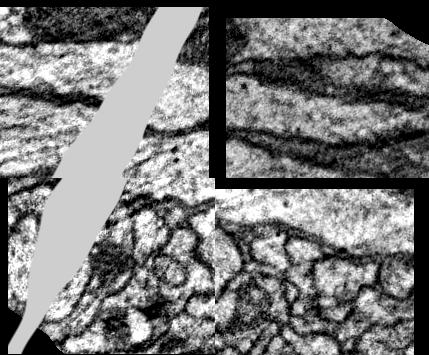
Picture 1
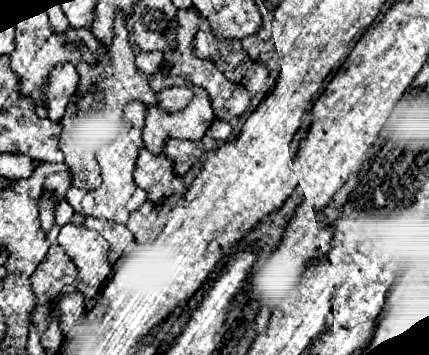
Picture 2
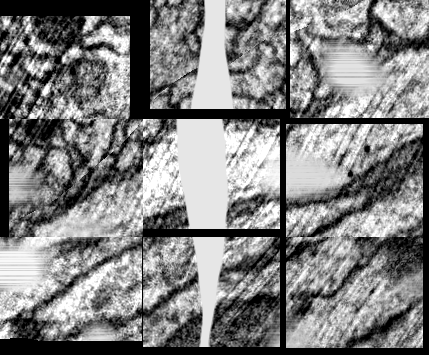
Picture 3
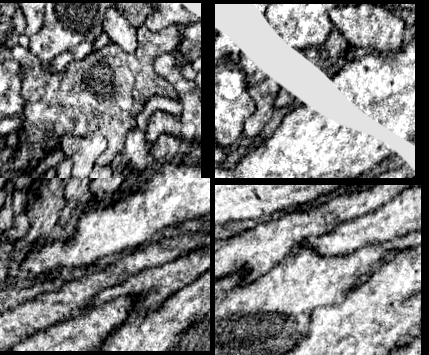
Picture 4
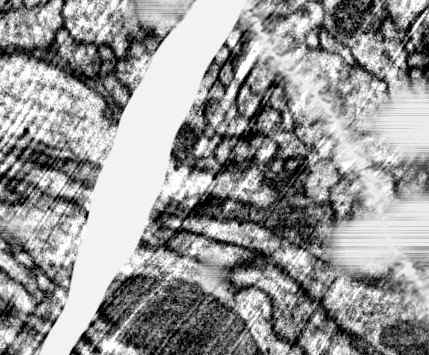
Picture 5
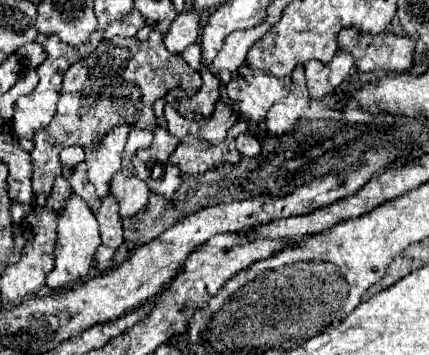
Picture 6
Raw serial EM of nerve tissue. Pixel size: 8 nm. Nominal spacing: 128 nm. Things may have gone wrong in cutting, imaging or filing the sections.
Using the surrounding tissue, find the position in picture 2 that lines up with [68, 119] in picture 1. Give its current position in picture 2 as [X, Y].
[308, 85]

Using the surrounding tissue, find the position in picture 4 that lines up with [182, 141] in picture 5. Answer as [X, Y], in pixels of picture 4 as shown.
[238, 153]

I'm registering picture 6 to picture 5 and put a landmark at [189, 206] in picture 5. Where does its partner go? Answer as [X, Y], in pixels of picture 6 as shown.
[266, 197]

